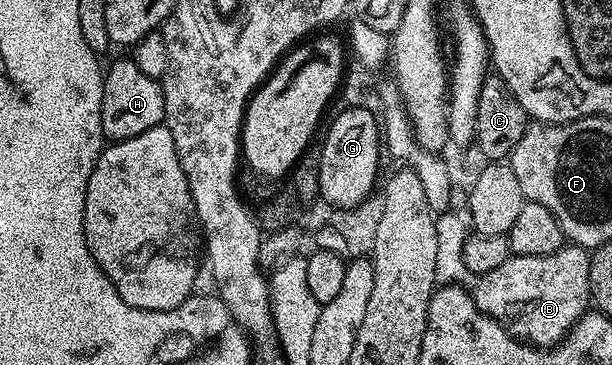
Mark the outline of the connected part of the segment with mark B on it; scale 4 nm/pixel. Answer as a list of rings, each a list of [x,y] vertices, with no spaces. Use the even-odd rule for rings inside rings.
[[[566,243],[552,255],[524,255],[523,257],[511,255],[507,261],[500,263],[500,267],[481,274],[473,282],[472,296],[476,307],[480,307],[484,315],[496,319],[518,340],[539,347],[557,345],[570,332],[570,328],[591,308],[590,253],[581,245]]]

